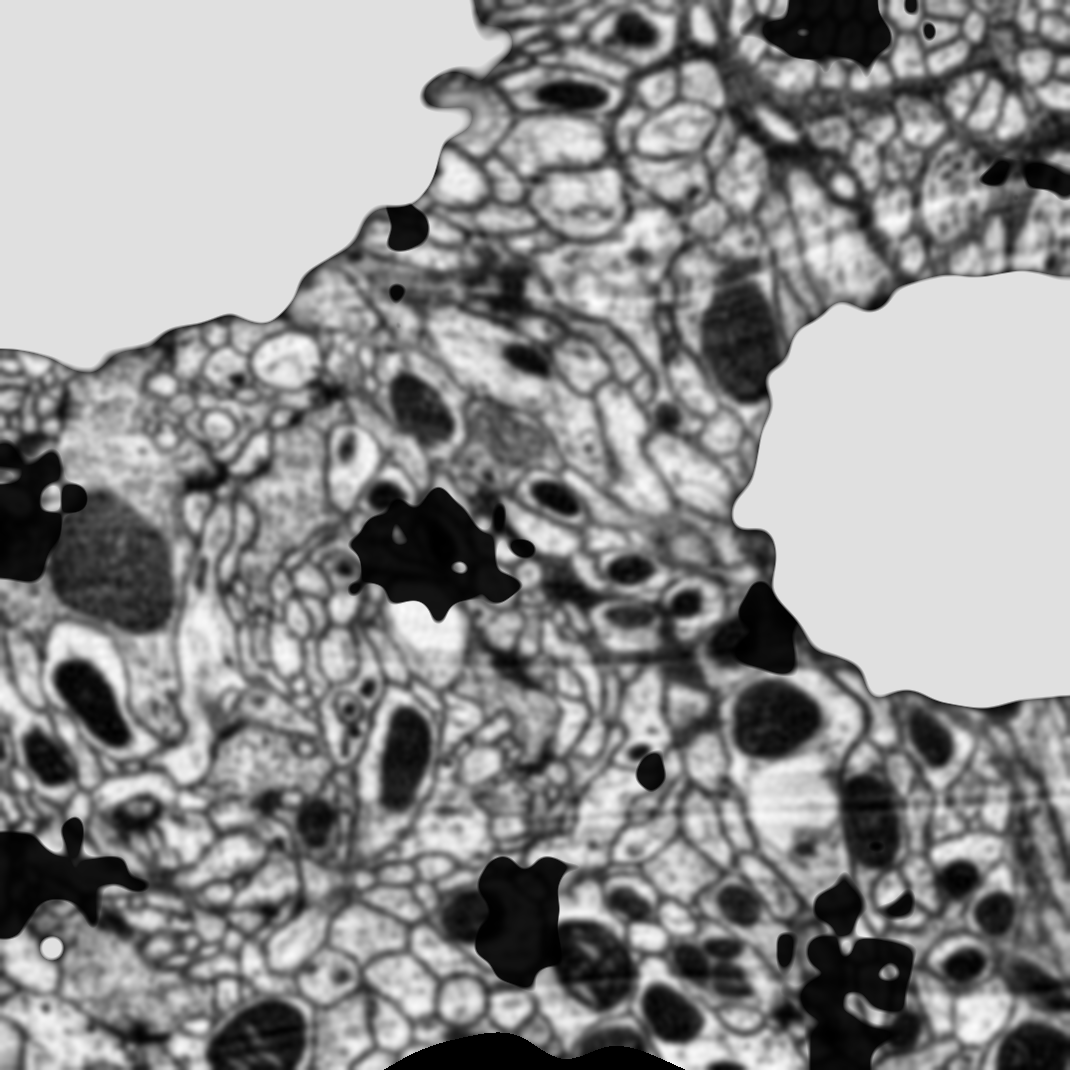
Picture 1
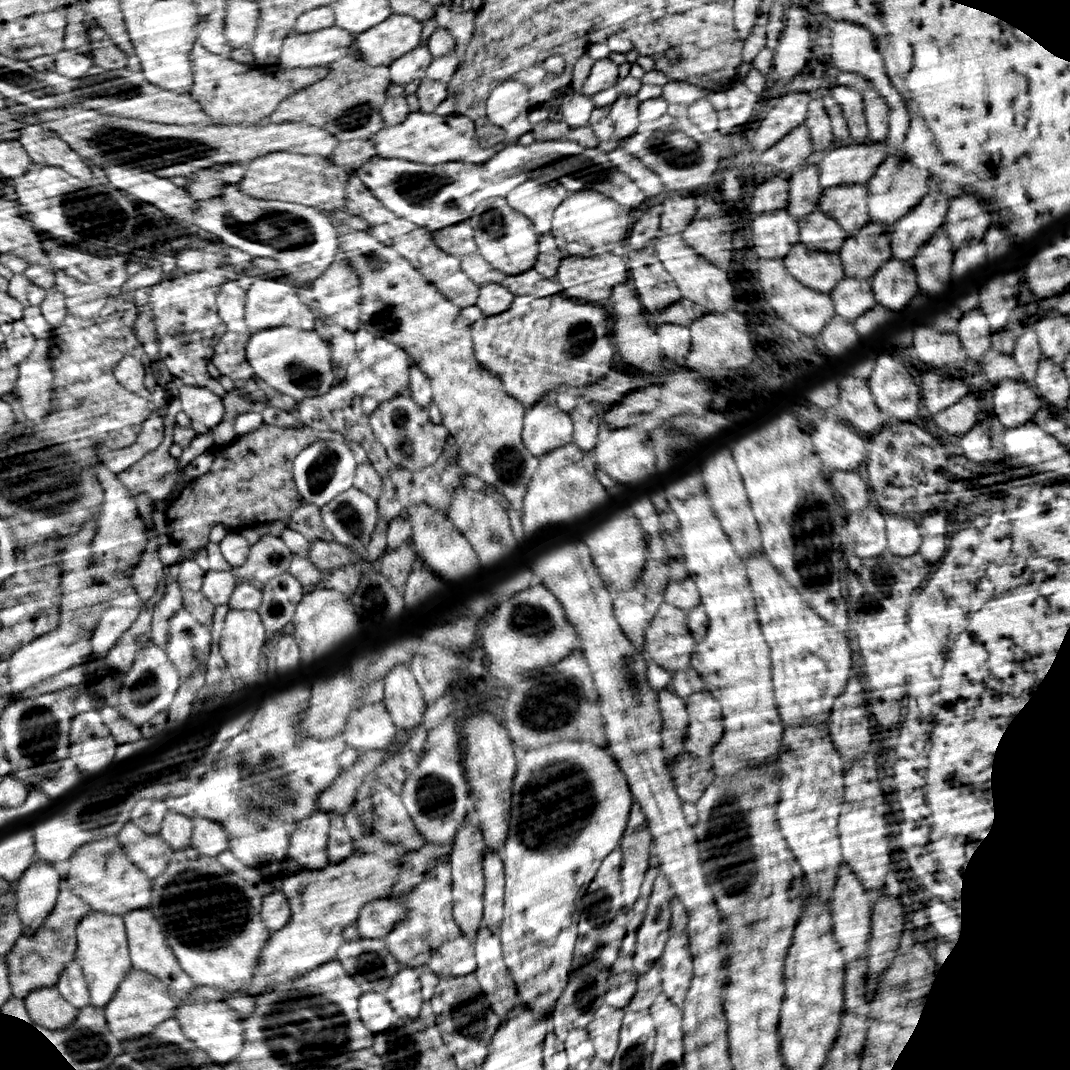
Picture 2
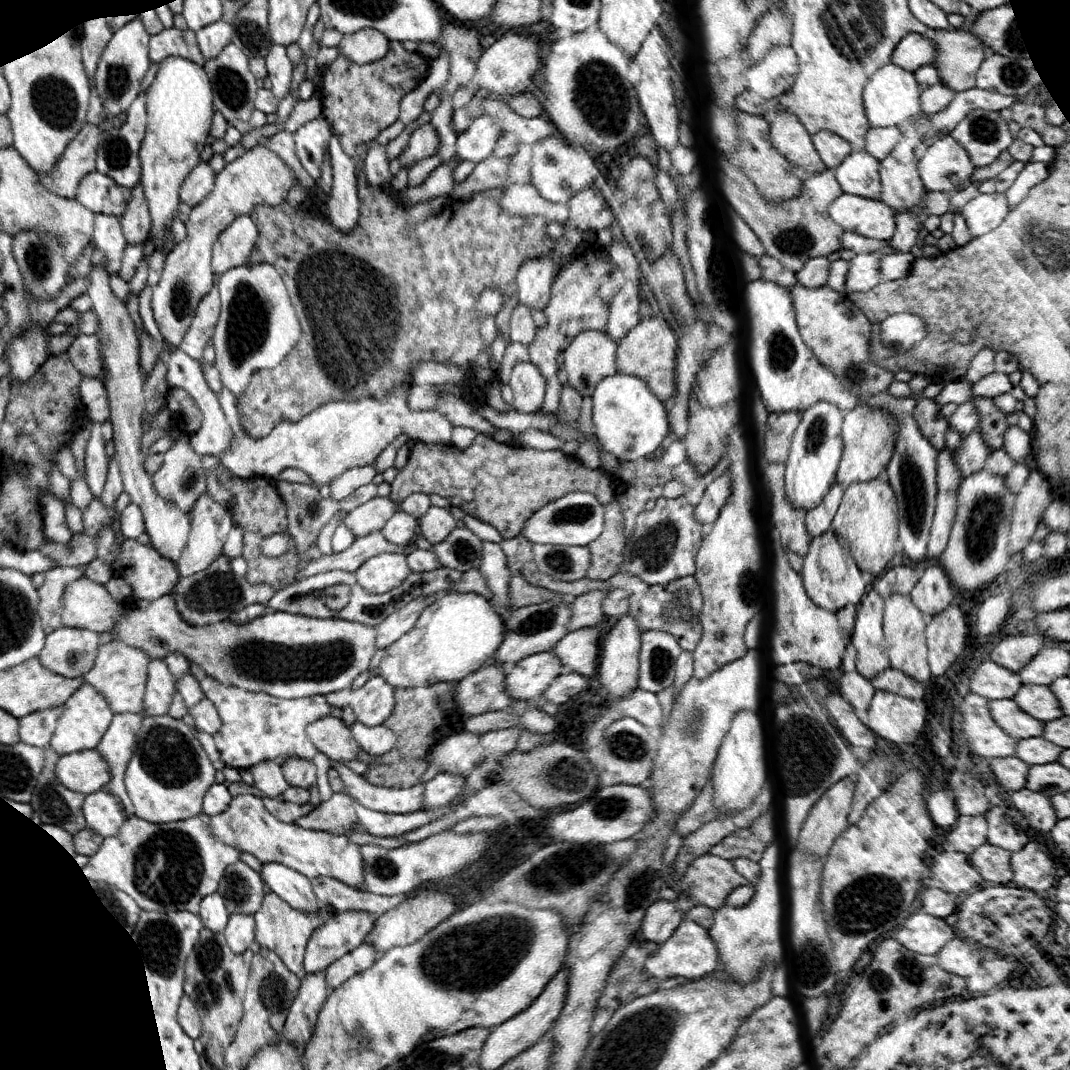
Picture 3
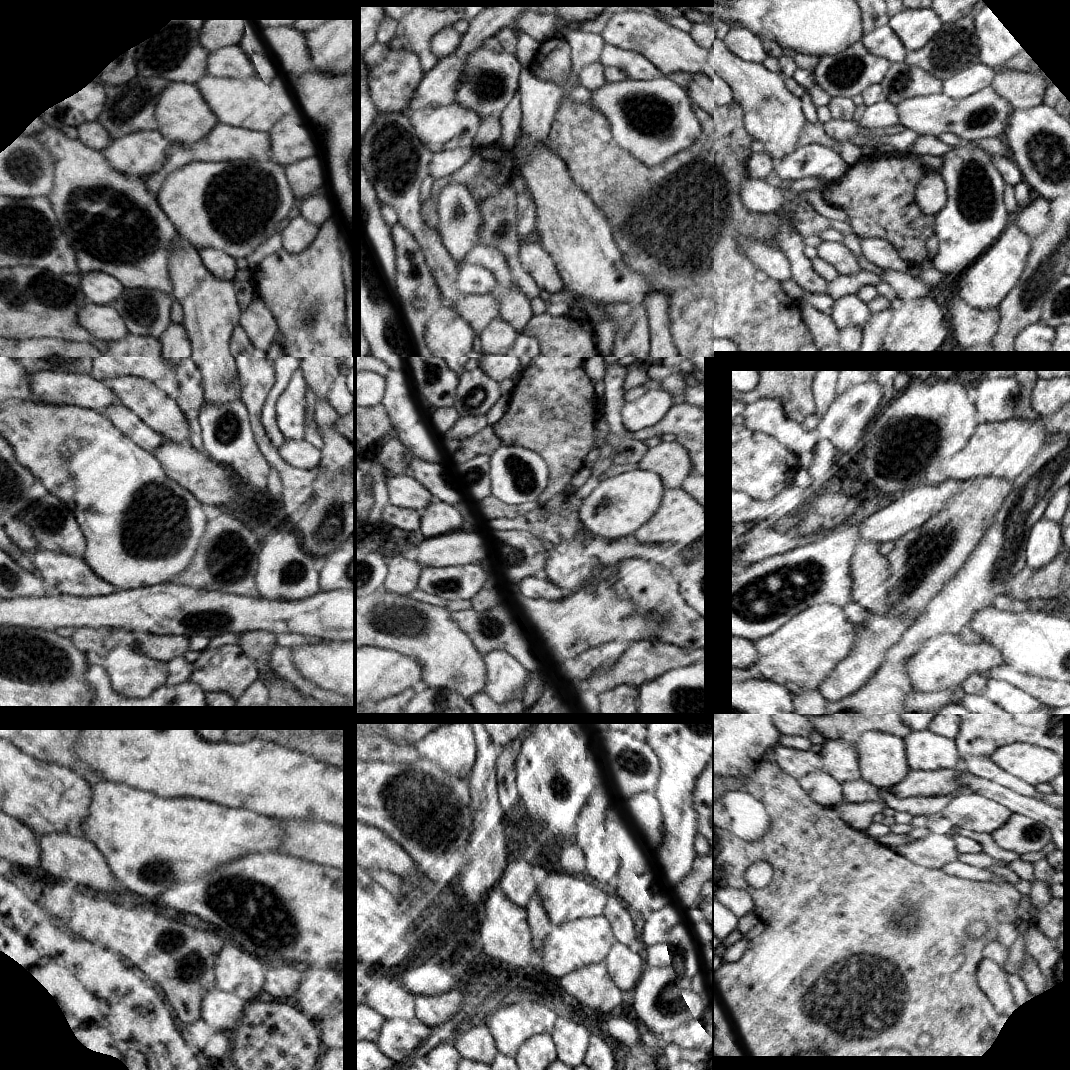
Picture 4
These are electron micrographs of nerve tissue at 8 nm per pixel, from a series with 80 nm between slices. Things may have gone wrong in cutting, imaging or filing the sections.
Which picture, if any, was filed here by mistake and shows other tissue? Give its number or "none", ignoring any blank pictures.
none

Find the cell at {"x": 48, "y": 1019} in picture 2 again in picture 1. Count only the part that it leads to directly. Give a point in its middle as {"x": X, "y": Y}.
{"x": 374, "y": 1069}

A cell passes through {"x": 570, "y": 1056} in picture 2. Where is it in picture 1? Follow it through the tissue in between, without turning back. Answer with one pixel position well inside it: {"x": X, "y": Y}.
{"x": 891, "y": 892}

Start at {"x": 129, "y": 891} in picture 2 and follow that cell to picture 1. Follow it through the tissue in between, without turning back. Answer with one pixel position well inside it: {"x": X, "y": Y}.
{"x": 367, "y": 932}

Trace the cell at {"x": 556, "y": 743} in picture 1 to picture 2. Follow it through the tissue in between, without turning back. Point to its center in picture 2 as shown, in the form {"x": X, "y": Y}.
{"x": 375, "y": 728}

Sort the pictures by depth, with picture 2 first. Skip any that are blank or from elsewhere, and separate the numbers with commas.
2, 4, 3, 1

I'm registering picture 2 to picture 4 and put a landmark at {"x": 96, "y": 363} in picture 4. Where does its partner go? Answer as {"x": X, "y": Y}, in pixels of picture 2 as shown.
{"x": 464, "y": 973}

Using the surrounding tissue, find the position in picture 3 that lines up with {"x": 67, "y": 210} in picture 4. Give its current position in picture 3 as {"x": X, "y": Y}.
{"x": 149, "y": 898}

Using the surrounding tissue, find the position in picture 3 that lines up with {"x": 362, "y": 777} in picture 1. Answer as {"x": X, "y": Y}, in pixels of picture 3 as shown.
{"x": 273, "y": 625}

